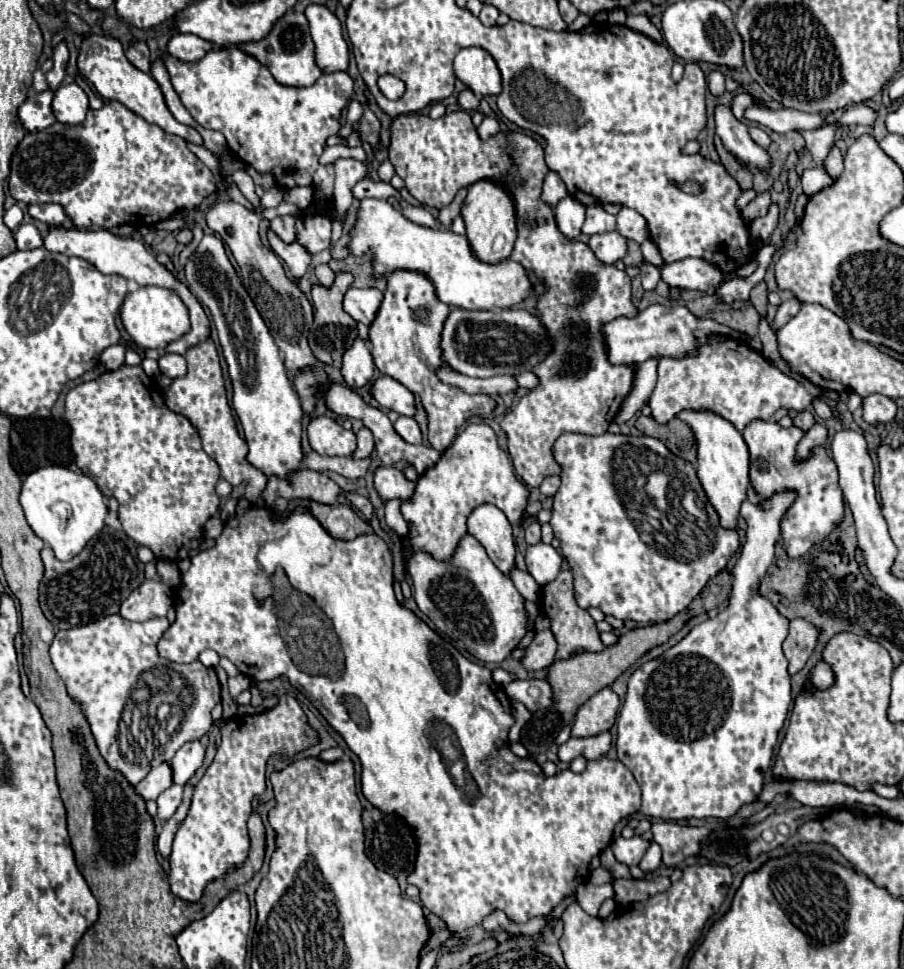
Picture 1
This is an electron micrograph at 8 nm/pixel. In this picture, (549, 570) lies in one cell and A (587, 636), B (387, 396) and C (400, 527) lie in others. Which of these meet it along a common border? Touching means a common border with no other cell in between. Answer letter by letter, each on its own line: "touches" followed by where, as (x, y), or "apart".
A: touches (551, 580)
B: apart
C: apart

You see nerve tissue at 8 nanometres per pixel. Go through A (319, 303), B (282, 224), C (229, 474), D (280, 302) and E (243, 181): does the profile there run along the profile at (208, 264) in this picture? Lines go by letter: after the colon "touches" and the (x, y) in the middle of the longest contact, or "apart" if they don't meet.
A: apart
B: apart
C: touches (249, 462)
D: touches (273, 341)
E: apart

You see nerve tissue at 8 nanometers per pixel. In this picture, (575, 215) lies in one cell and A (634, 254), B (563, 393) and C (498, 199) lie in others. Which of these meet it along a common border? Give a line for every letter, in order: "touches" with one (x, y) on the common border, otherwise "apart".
A: apart
B: touches (560, 230)
C: apart

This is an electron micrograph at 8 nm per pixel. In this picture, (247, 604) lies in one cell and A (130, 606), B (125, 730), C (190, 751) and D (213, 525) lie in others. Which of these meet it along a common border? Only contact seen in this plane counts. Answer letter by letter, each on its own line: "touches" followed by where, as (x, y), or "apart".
A: touches (173, 597)
B: touches (168, 659)
C: apart
D: touches (222, 531)

